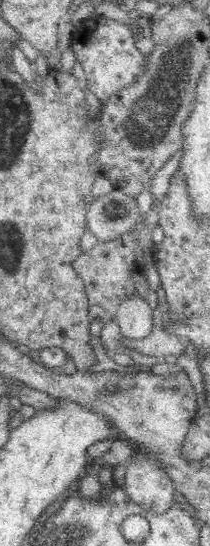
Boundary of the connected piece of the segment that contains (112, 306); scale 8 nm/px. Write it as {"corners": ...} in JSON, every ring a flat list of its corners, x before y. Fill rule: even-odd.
{"corners":[[130,231,106,244,94,245,73,263,72,267,78,271,85,284,90,303,88,308,90,322,98,317,104,324,110,319,116,320,119,304,128,295,136,293,136,281,143,272,143,258,138,231]]}

